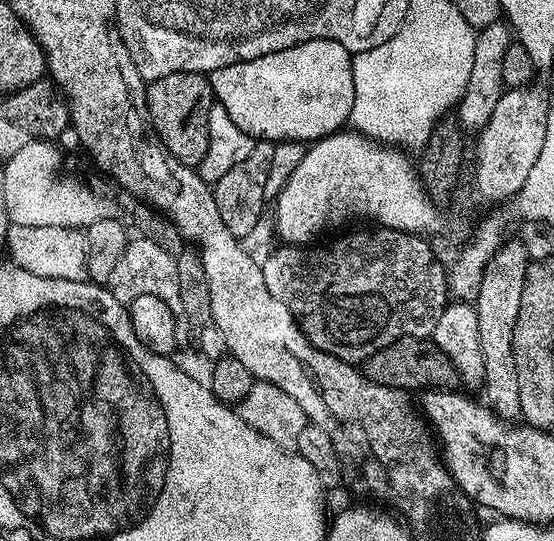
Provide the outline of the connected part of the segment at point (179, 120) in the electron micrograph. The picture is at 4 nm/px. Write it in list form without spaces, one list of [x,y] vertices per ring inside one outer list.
[[[173,73],[149,82],[146,86],[146,106],[150,121],[162,146],[180,163],[196,167],[208,151],[208,111],[216,104],[209,76],[201,73]]]

